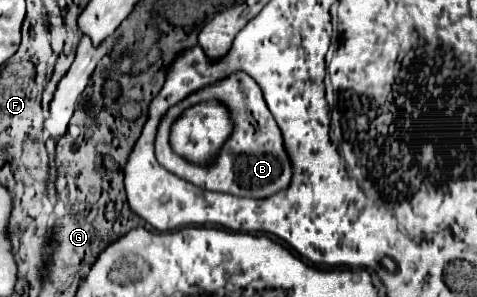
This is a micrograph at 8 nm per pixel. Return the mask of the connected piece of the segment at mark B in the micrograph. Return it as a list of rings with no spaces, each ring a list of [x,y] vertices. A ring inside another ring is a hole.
[[[234,74],[230,78],[232,80],[228,80],[226,84],[214,84],[212,88],[194,92],[194,96],[188,96],[188,100],[182,100],[180,104],[176,104],[168,110],[168,114],[164,116],[164,120],[158,126],[156,158],[166,170],[182,176],[184,180],[188,180],[204,190],[216,190],[216,192],[248,196],[248,198],[268,198],[274,192],[286,188],[292,180],[292,164],[290,164],[288,152],[284,148],[282,132],[262,98],[260,86],[256,86],[248,74]],[[210,100],[216,100],[228,108],[230,120],[232,120],[232,134],[220,148],[220,162],[210,164],[210,166],[198,166],[182,156],[178,156],[172,150],[170,128],[172,128],[174,120],[178,120],[182,116],[184,110],[188,110],[200,102],[210,102]]]

